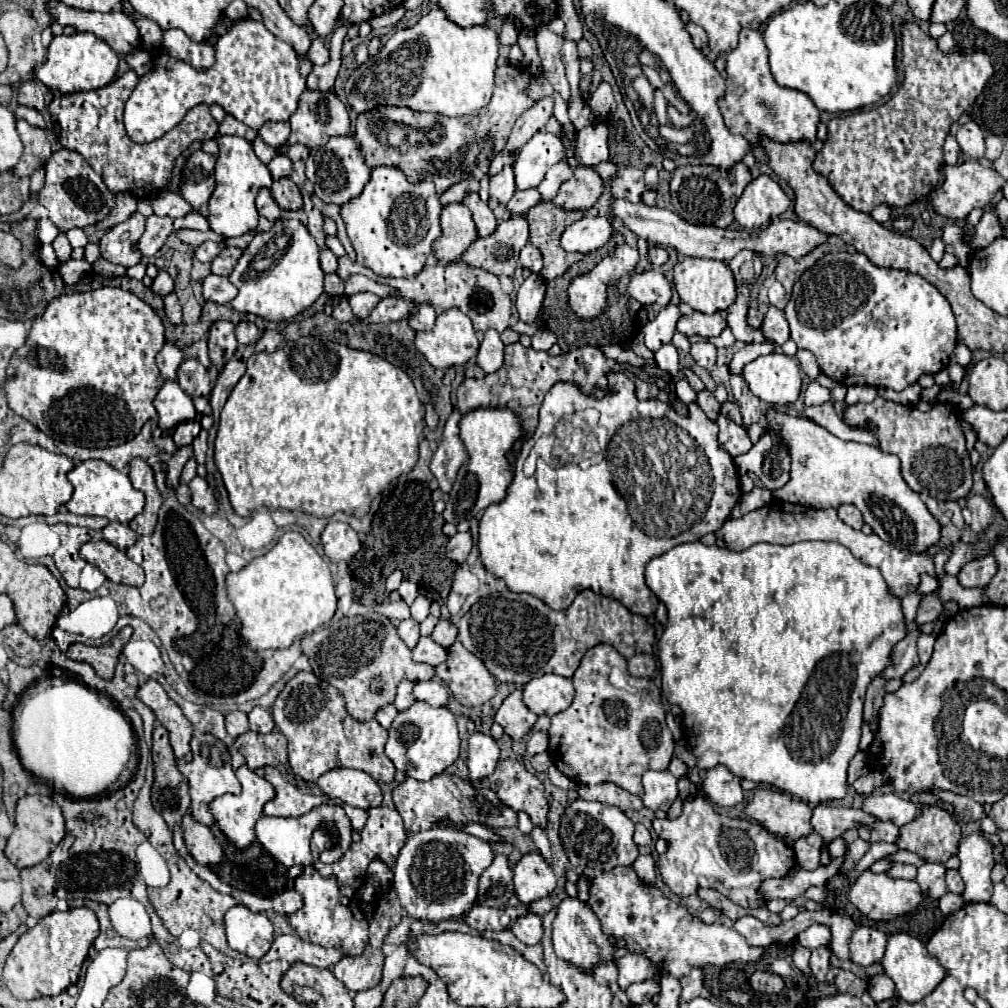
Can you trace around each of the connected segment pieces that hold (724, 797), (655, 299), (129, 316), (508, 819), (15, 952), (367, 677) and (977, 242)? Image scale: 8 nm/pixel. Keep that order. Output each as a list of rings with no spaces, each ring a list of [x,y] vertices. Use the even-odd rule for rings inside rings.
[[[716,765],[706,773],[702,783],[708,799],[722,807],[734,807],[744,801],[744,789],[740,777],[734,775],[726,765]]]
[[[650,269],[646,273],[638,273],[632,277],[628,285],[628,293],[642,305],[658,303],[666,307],[672,299],[672,285],[658,269]]]
[[[102,287],[88,293],[62,295],[46,307],[42,317],[34,319],[26,345],[10,359],[4,383],[8,407],[58,441],[90,449],[122,445],[134,439],[148,419],[158,415],[154,397],[162,387],[162,379],[154,357],[164,341],[160,317],[130,291]]]
[[[442,773],[432,777],[430,781],[416,781],[406,777],[402,783],[394,787],[392,795],[394,795],[394,805],[404,819],[408,833],[418,833],[442,823],[450,823],[458,829],[462,829],[466,823],[480,823],[490,829],[514,827],[518,823],[516,811],[504,805],[490,787],[482,785],[480,789],[476,789],[470,781],[464,781],[456,775]]]
[[[68,909],[66,913],[52,911],[28,929],[14,945],[4,965],[4,981],[16,999],[40,999],[58,995],[74,985],[80,977],[82,965],[88,957],[88,949],[98,937],[98,917],[92,909]]]
[[[378,613],[320,627],[302,639],[302,651],[308,655],[314,675],[330,681],[346,697],[346,709],[358,721],[372,719],[382,705],[392,703],[398,681],[430,681],[434,677],[434,667],[412,661],[412,651],[398,637],[392,621]]]
[[[988,205],[980,223],[976,225],[972,247],[982,249],[982,247],[990,245],[994,239],[998,239],[1000,235],[1002,235],[1002,227],[1000,227],[1000,221],[998,221],[998,215],[996,215],[996,207]]]

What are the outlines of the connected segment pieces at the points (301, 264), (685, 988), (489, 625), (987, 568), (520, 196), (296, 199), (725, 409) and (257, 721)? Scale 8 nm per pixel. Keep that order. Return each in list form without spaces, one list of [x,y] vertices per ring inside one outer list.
[[[278,219],[270,231],[252,239],[230,273],[230,281],[238,287],[238,297],[230,307],[278,323],[308,309],[324,293],[324,277],[320,247],[308,227],[298,219]]]
[[[694,967],[688,975],[684,975],[680,979],[680,985],[682,985],[682,993],[680,993],[680,999],[682,1001],[692,1001],[694,997],[706,997],[706,989],[704,989],[704,973],[700,967]]]
[[[590,589],[580,591],[566,611],[554,611],[526,593],[494,593],[480,599],[456,627],[462,645],[482,659],[498,681],[518,685],[546,673],[570,679],[584,653],[600,643],[616,647],[628,659],[634,653],[652,653],[656,641],[654,629],[642,615],[634,615],[620,601]]]
[[[984,555],[980,559],[972,559],[970,563],[966,563],[960,573],[958,573],[958,581],[964,587],[984,587],[992,581],[992,577],[998,571],[998,563],[994,555]]]
[[[526,189],[526,191],[516,191],[514,197],[508,201],[506,209],[512,215],[524,215],[528,209],[532,209],[540,201],[538,189]]]
[[[284,177],[284,179],[274,181],[270,191],[272,191],[272,197],[282,211],[302,209],[302,195],[300,195],[300,189],[292,183],[292,179]]]
[[[726,401],[724,405],[722,405],[722,409],[720,409],[722,413],[726,413],[732,421],[736,421],[738,425],[742,425],[742,413],[740,413],[740,407],[738,407],[738,403],[734,401]]]
[[[254,707],[250,713],[248,713],[248,721],[250,721],[250,729],[256,731],[256,733],[270,733],[274,731],[274,719],[270,715],[268,709],[262,709],[262,707]]]

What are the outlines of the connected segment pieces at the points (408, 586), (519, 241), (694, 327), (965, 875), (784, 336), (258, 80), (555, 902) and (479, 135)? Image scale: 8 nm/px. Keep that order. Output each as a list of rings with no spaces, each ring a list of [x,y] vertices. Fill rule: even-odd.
[[[402,581],[398,587],[398,595],[401,596],[406,605],[410,605],[418,597],[418,585],[412,581]]]
[[[510,217],[502,221],[490,237],[480,237],[458,259],[470,267],[484,269],[496,277],[512,277],[520,249],[528,241],[528,223],[524,217]]]
[[[694,311],[692,315],[682,315],[678,321],[678,331],[684,333],[686,337],[700,335],[704,339],[710,339],[710,337],[718,337],[726,327],[728,323],[722,317],[722,313],[706,315],[706,313]]]
[[[982,831],[972,833],[960,841],[960,869],[958,873],[964,879],[966,903],[980,903],[988,901],[992,895],[992,881],[990,871],[994,867],[992,859],[992,843],[984,837]]]
[[[768,307],[766,311],[766,317],[764,317],[764,323],[762,323],[762,333],[766,339],[772,339],[774,343],[782,345],[790,339],[790,327],[788,327],[788,321],[784,317],[784,311],[778,309],[778,307]]]
[[[238,19],[216,43],[216,61],[208,69],[194,69],[190,63],[170,57],[164,47],[150,51],[152,71],[142,75],[124,109],[124,127],[134,143],[152,143],[172,131],[194,105],[220,105],[228,115],[260,129],[268,121],[286,121],[298,107],[298,97],[306,89],[300,75],[296,51],[274,37],[264,23]]]
[[[563,892],[555,898],[549,896],[538,901],[534,901],[534,903],[530,903],[528,904],[528,906],[530,907],[530,911],[532,911],[532,913],[537,914],[539,916],[543,916],[552,908],[557,907],[560,904],[560,902],[566,897],[568,897],[568,895],[565,892]]]
[[[504,63],[496,69],[496,87],[492,101],[470,115],[446,117],[440,113],[420,113],[408,107],[386,105],[356,115],[354,137],[362,145],[362,151],[366,153],[366,163],[370,167],[396,167],[404,171],[410,183],[432,181],[436,185],[436,193],[440,195],[458,181],[480,181],[486,175],[490,161],[504,149],[516,119],[538,101],[526,93],[530,79],[532,73],[524,65]],[[384,121],[396,121],[400,127],[406,127],[406,133],[398,131],[400,139],[396,139],[396,143],[400,145],[386,145]]]

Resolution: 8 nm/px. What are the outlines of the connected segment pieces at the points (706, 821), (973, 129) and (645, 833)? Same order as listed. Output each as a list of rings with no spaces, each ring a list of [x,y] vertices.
[[[700,795],[684,801],[684,809],[678,819],[654,819],[652,825],[656,835],[668,843],[668,851],[658,857],[658,871],[668,889],[680,897],[690,897],[702,887],[712,887],[742,907],[760,907],[762,899],[758,897],[758,885],[770,877],[784,877],[786,871],[796,865],[792,847],[776,841],[762,825],[748,819],[720,815],[714,811],[712,803]]]
[[[974,121],[960,125],[960,129],[956,133],[956,141],[966,157],[970,157],[970,159],[984,157],[984,135],[982,135],[982,129]]]
[[[636,823],[636,831],[634,831],[634,843],[636,845],[650,845],[652,843],[652,837],[650,837],[650,831],[642,825],[642,823]]]

